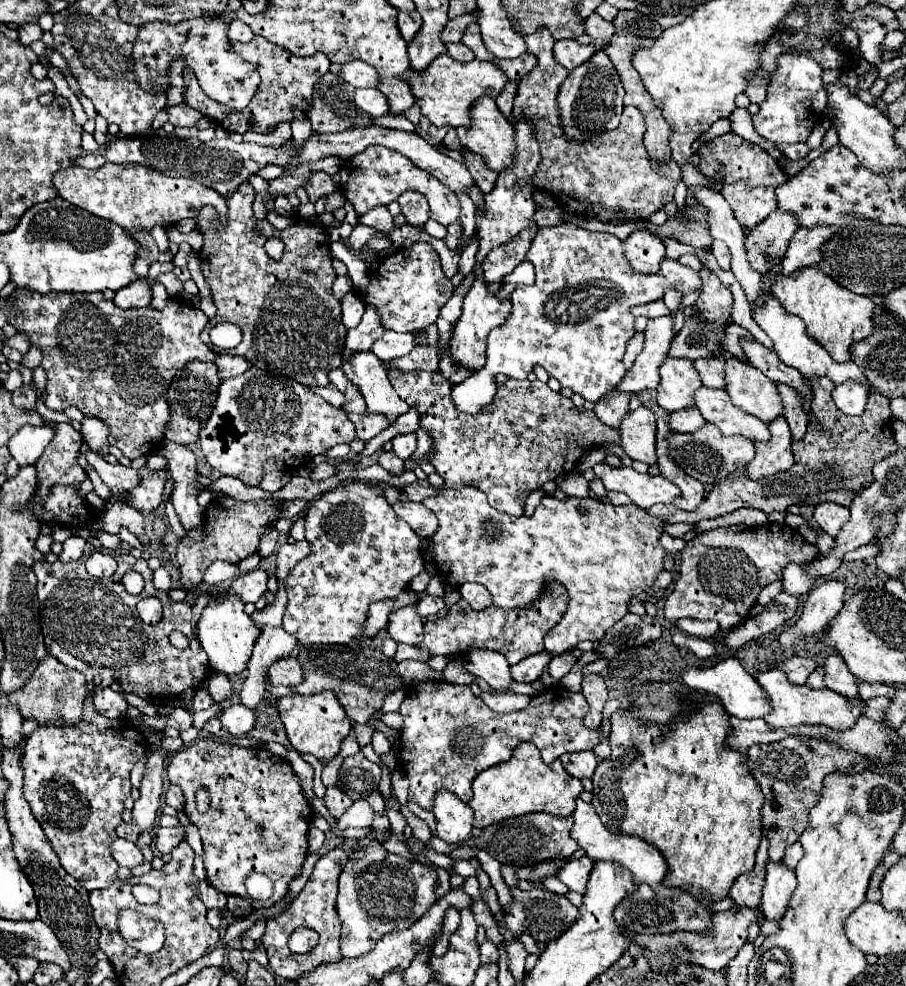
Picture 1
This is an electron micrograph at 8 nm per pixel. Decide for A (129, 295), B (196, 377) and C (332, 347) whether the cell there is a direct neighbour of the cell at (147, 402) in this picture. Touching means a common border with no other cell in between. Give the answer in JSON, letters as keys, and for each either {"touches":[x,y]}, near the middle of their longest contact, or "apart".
{"A":{"touches":[128,308]},"B":{"touches":[169,386]},"C":{"touches":[211,348]}}

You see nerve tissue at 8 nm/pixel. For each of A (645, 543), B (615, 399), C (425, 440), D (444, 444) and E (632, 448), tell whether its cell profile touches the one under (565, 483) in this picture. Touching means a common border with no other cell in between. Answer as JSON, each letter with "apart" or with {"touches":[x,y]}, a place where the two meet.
{"A":{"touches":[578,497]},"B":"apart","C":"apart","D":{"touches":[563,474]},"E":"apart"}

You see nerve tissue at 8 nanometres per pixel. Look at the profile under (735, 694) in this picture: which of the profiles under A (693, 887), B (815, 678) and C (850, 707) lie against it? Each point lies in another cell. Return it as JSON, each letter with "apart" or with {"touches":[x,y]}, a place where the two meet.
{"A":{"touches":[713,695]},"B":"apart","C":{"touches":[767,695]}}

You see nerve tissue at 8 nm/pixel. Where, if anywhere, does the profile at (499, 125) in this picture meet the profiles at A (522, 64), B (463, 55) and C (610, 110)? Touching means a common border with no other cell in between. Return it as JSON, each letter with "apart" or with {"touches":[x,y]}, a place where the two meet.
{"A":"apart","B":"apart","C":"apart"}

